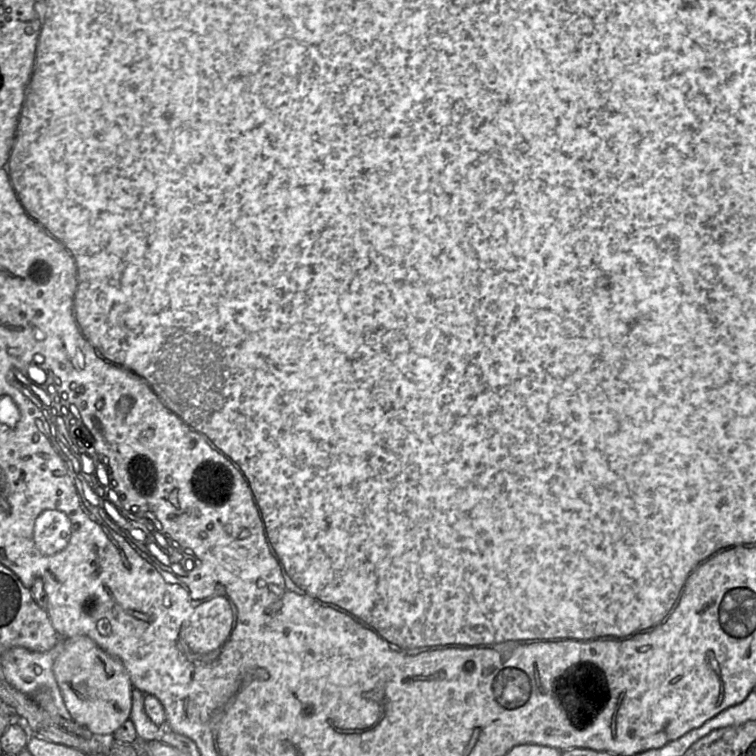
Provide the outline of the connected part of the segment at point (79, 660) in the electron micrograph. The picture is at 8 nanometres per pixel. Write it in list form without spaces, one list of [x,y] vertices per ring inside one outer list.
[[[79,635],[61,638],[63,650],[53,664],[53,672],[72,720],[96,736],[113,737],[116,730],[130,719],[133,684],[124,664],[100,648],[91,638]]]

